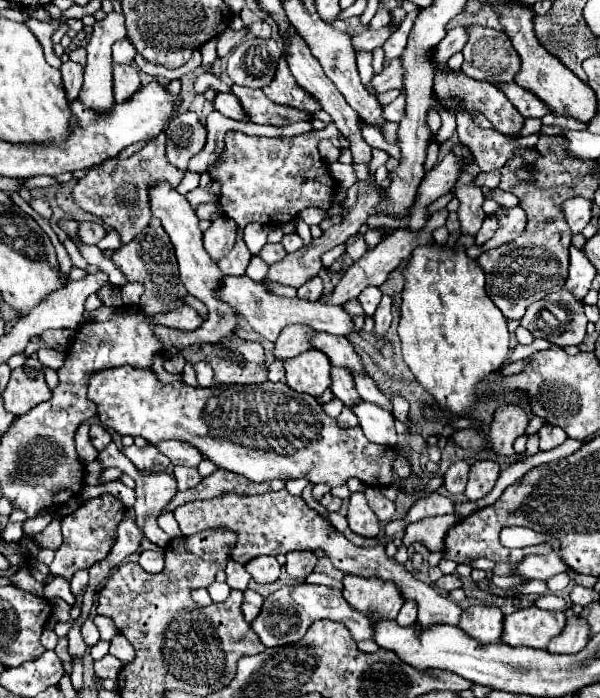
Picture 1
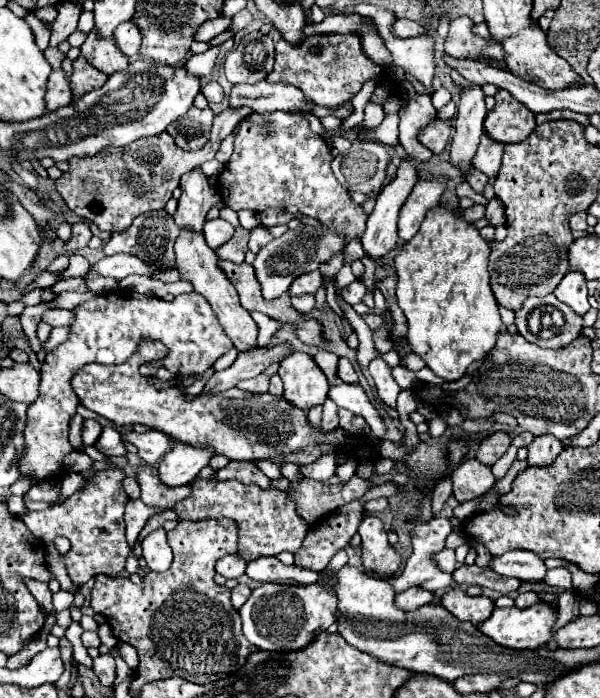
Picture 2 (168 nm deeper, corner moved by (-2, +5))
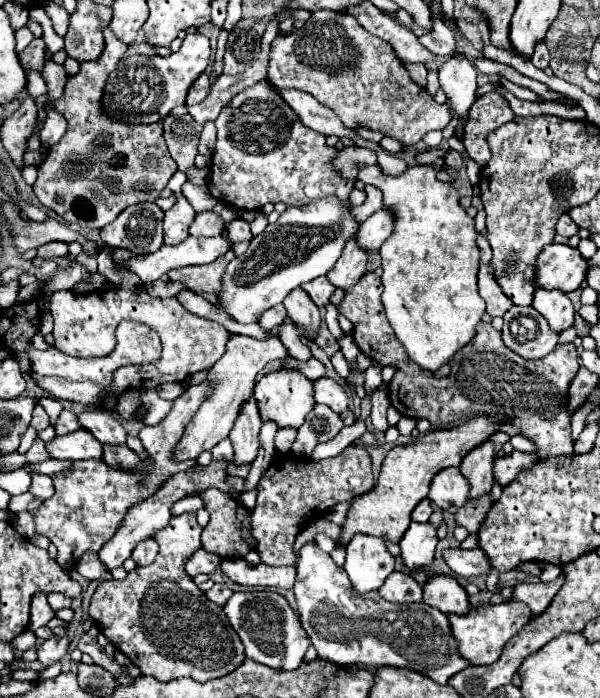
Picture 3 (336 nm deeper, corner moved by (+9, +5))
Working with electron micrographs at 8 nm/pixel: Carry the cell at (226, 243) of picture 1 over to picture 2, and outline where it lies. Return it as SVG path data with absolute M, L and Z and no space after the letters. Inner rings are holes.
M220 217L214 221L206 221L204 225L204 239L210 249L218 249L226 241L230 241L232 235L234 235L234 227Z

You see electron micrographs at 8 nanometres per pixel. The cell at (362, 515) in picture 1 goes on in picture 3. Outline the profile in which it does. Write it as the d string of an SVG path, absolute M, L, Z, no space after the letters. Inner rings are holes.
M357 533L349 541L343 569L347 571L353 587L359 593L367 593L379 589L393 573L395 557L387 551L383 539Z

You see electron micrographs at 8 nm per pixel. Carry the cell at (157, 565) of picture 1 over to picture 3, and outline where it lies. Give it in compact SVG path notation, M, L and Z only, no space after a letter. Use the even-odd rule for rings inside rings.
M147 539L147 541L141 541L141 543L133 549L133 555L131 555L131 557L133 557L133 561L135 561L137 565L145 567L145 565L151 565L151 563L155 561L157 551L159 551L159 547L157 547L155 539Z

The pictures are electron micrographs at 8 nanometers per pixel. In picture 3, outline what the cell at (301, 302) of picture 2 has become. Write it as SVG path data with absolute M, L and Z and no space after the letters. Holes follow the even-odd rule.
M279 303L279 305L271 307L269 311L265 311L265 313L261 315L261 319L259 319L259 325L261 325L265 331L271 331L273 327L281 325L281 323L285 321L285 317L287 317L287 311L285 311L285 307Z

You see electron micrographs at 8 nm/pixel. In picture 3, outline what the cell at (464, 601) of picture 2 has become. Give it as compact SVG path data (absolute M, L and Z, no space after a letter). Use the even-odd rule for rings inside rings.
M433 575L423 587L423 601L447 615L467 615L471 611L469 595L449 575Z

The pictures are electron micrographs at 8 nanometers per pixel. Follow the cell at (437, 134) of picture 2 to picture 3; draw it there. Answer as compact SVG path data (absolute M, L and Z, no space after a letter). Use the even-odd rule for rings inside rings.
M329 9L315 11L307 21L297 23L289 35L277 37L271 43L267 75L269 83L275 87L301 89L313 95L321 105L335 111L345 127L351 129L357 125L365 125L373 131L383 133L385 137L401 141L405 147L419 143L423 135L429 131L445 129L453 117L447 105L439 105L433 97L427 95L423 87L419 87L409 79L409 73L405 71L403 63L397 59L389 43L363 29L353 15L343 15L339 11L329 11Z

